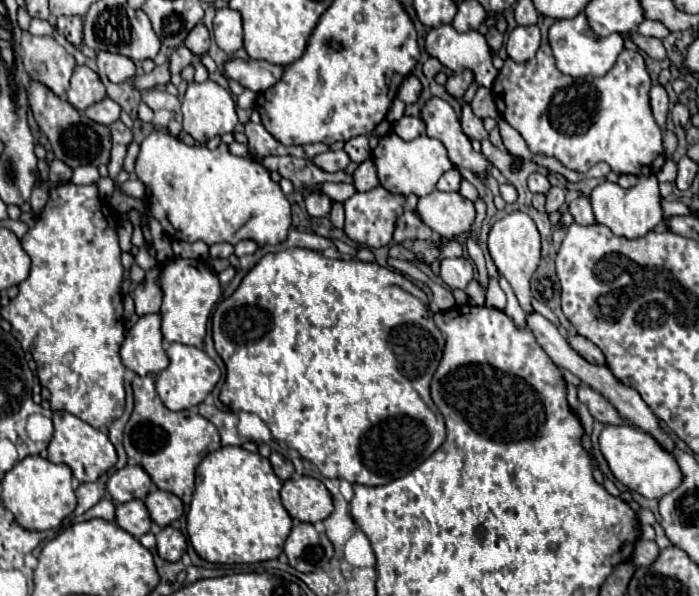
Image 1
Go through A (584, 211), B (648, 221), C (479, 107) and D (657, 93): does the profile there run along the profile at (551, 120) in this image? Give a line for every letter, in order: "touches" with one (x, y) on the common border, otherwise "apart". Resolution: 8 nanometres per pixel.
A: apart
B: touches (646, 175)
C: touches (494, 102)
D: touches (651, 110)

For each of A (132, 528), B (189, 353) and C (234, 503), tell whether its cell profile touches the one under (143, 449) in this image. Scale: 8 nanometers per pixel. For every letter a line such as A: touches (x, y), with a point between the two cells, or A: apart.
A: apart
B: touches (163, 402)
C: touches (195, 470)

